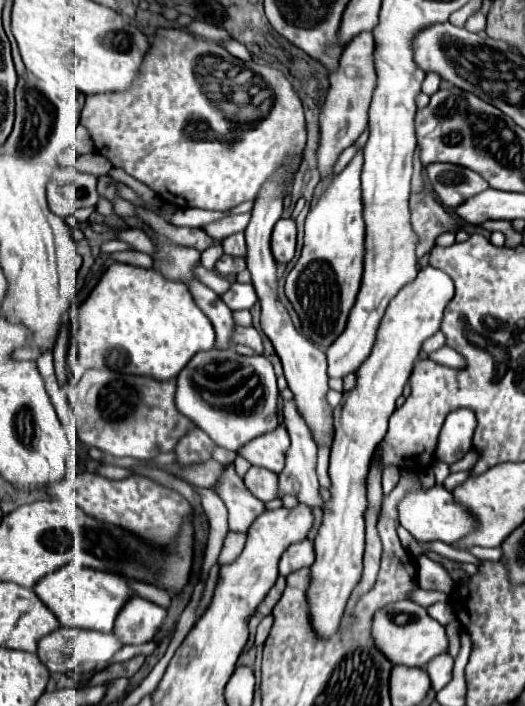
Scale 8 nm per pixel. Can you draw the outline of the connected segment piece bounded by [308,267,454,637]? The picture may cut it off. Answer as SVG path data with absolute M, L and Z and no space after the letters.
M424 267L418 271L418 277L400 289L400 293L390 301L384 319L380 321L378 333L376 333L376 343L368 359L360 365L356 371L356 385L354 389L346 391L342 397L342 405L334 409L334 445L330 453L330 479L332 479L332 499L326 503L328 511L324 513L322 527L318 529L318 535L314 539L314 553L316 561L310 565L310 591L308 591L308 601L310 601L310 625L318 637L332 637L338 631L346 601L360 581L362 575L362 553L364 553L364 511L366 511L366 477L370 469L372 455L376 451L376 445L384 439L386 429L388 429L388 419L392 411L396 409L396 399L402 395L402 389L412 373L414 361L418 359L420 345L424 339L428 339L432 333L440 329L442 313L448 305L448 301L454 297L454 283L452 279L434 267Z

